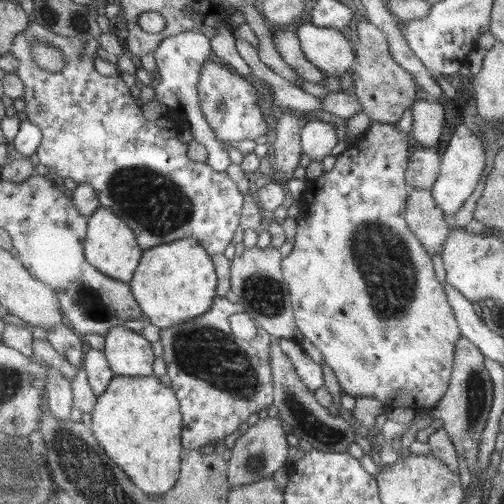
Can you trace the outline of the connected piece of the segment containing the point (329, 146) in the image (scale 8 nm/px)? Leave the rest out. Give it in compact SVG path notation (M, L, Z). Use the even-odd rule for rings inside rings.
M323 121L304 122L300 136L303 155L312 161L322 161L338 144L334 127Z

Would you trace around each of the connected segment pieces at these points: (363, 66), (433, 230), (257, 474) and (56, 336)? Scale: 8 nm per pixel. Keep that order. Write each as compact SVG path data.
M362 12L357 16L358 44L354 48L354 94L368 118L379 123L397 123L404 111L411 107L420 97L420 88L412 76L400 68L388 52L388 38L380 28L372 25Z
M410 189L410 195L406 201L405 219L410 230L416 235L416 238L423 244L424 250L431 257L436 253L441 254L443 243L446 242L451 228L444 221L442 209L435 203L431 189Z
M277 417L260 418L235 441L232 456L227 461L228 485L230 488L250 485L252 482L272 478L278 468L287 467L286 456L288 456L289 446L281 422L281 418L278 419Z
M66 321L48 331L47 340L72 366L82 368L83 341Z

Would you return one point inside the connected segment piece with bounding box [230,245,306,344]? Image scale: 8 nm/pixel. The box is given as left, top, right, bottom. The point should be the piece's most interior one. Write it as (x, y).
(256, 276)

